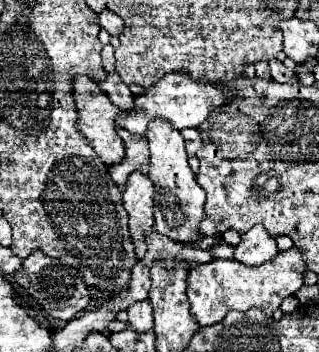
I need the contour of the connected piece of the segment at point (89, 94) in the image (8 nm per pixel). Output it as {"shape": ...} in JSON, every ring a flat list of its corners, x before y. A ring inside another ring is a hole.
{"shape":[[77,76,73,78,73,94,75,94,75,104,77,104,77,110,81,114,81,122,79,122,79,130,85,138,89,138,91,146,95,148,97,156,107,164,107,166,113,166,113,164,119,164,123,158,125,158,125,144,123,140,117,136,115,132,115,122,121,114,121,110,115,110,113,102,107,98,105,92,101,92,99,84,85,78,85,76]]}

